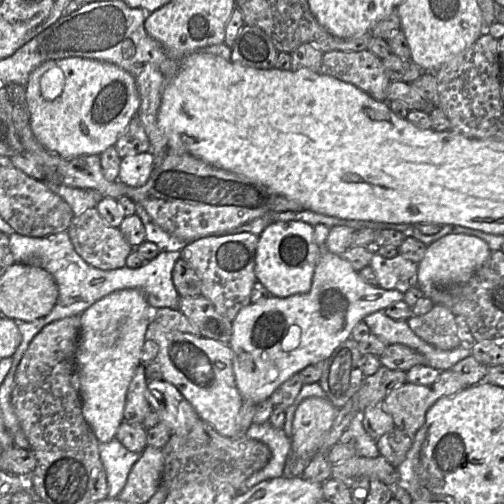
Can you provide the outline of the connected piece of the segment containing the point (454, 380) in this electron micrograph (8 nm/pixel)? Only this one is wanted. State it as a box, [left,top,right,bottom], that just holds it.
[384,369,468,438]

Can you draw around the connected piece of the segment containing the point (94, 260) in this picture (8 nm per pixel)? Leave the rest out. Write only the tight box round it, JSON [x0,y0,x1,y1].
[67,207,133,270]

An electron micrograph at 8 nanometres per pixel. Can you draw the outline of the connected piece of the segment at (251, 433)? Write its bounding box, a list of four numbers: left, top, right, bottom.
[245,422,291,489]

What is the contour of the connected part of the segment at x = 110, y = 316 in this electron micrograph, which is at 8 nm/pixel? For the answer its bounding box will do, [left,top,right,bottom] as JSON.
[75,289,151,443]

